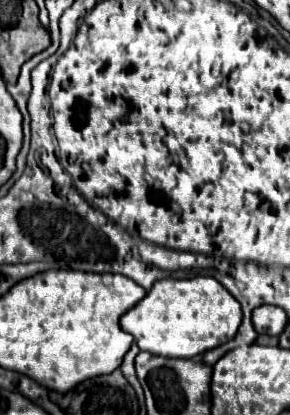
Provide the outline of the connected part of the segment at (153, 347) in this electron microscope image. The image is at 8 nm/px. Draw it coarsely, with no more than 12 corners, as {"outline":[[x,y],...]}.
{"outline":[[213,277],[161,279],[121,317],[141,351],[231,341],[241,305]]}

